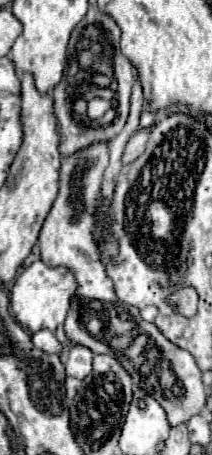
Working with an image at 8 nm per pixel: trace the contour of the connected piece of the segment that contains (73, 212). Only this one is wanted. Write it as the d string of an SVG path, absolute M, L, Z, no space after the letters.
M100 142L98 146L90 146L86 150L80 150L78 154L72 154L68 158L62 158L62 170L60 170L60 192L58 198L40 230L38 244L40 244L40 260L48 266L64 266L74 274L76 280L76 292L72 296L72 306L68 310L64 332L72 344L80 344L90 348L94 354L108 354L110 346L96 340L88 334L84 328L84 322L80 320L80 300L100 300L100 302L114 302L120 304L114 284L108 278L104 264L98 258L98 248L92 236L94 228L94 210L98 204L100 184L104 168L108 166L108 144Z

